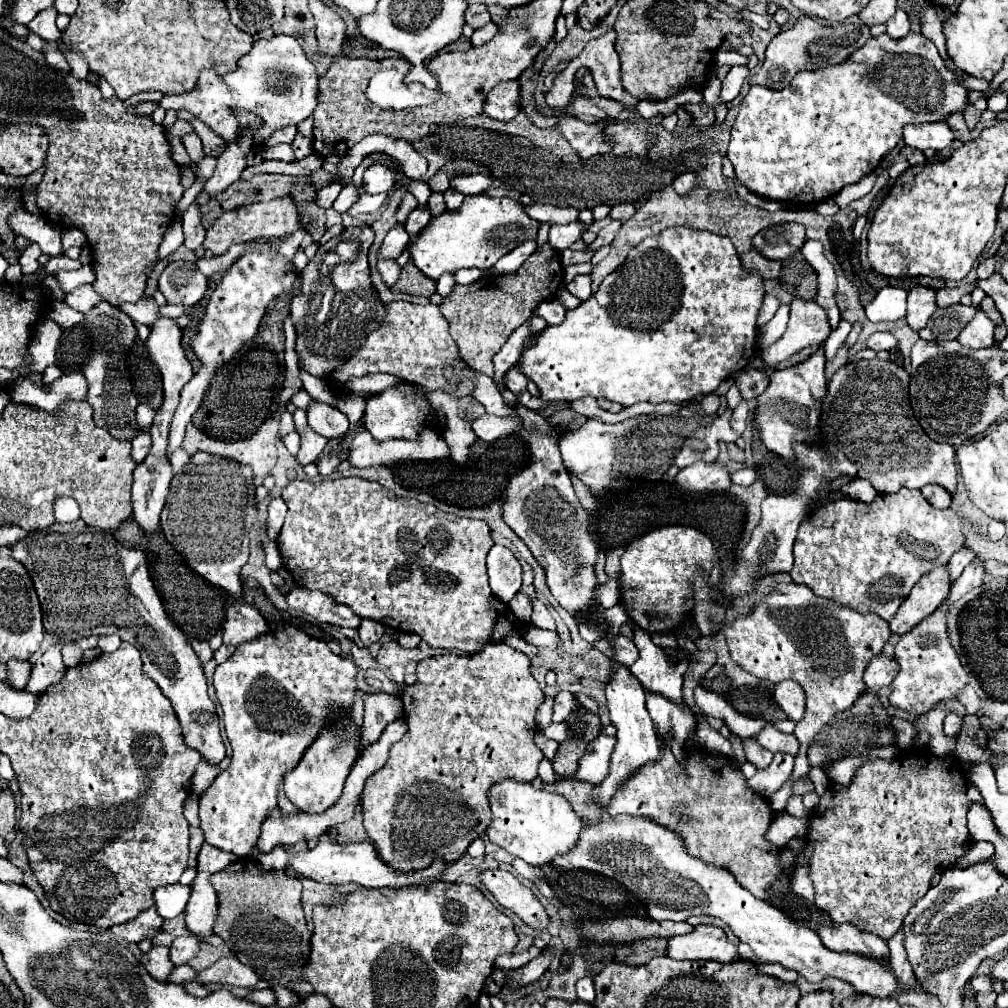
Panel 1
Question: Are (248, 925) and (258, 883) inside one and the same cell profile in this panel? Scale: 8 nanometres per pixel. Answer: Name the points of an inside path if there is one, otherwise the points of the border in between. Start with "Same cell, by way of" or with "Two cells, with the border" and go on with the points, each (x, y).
Same cell, by way of (255, 905)

